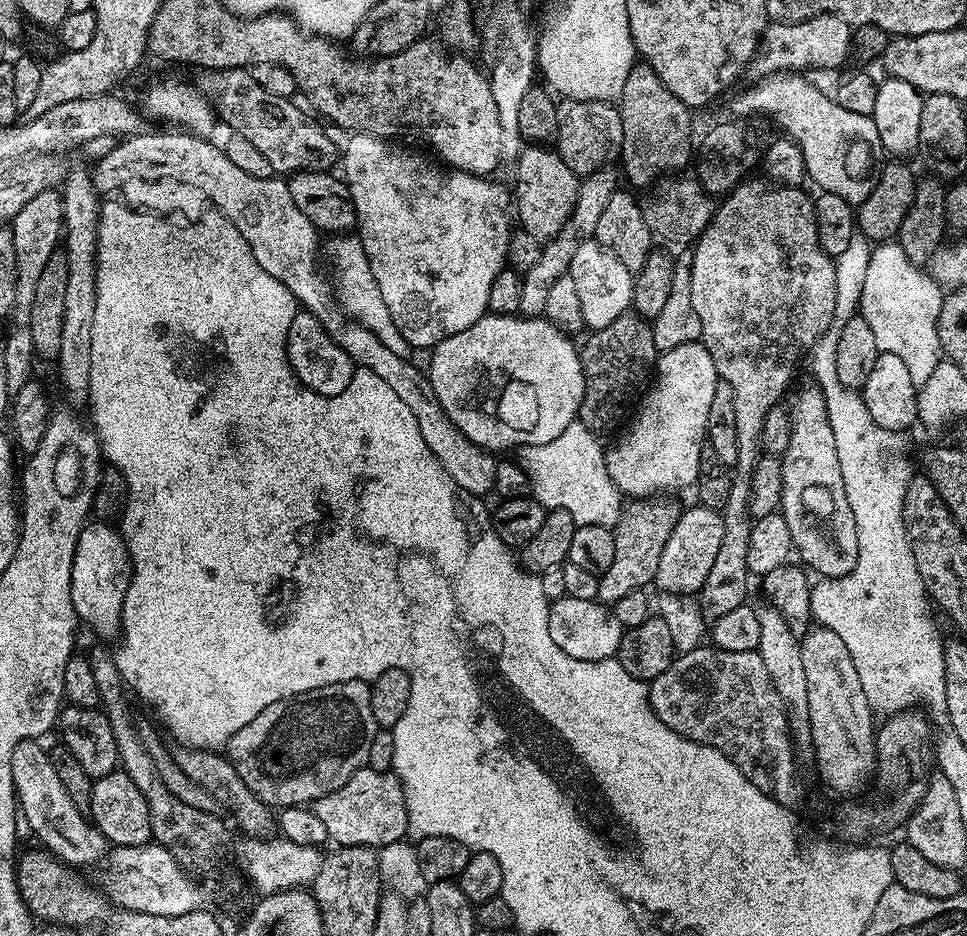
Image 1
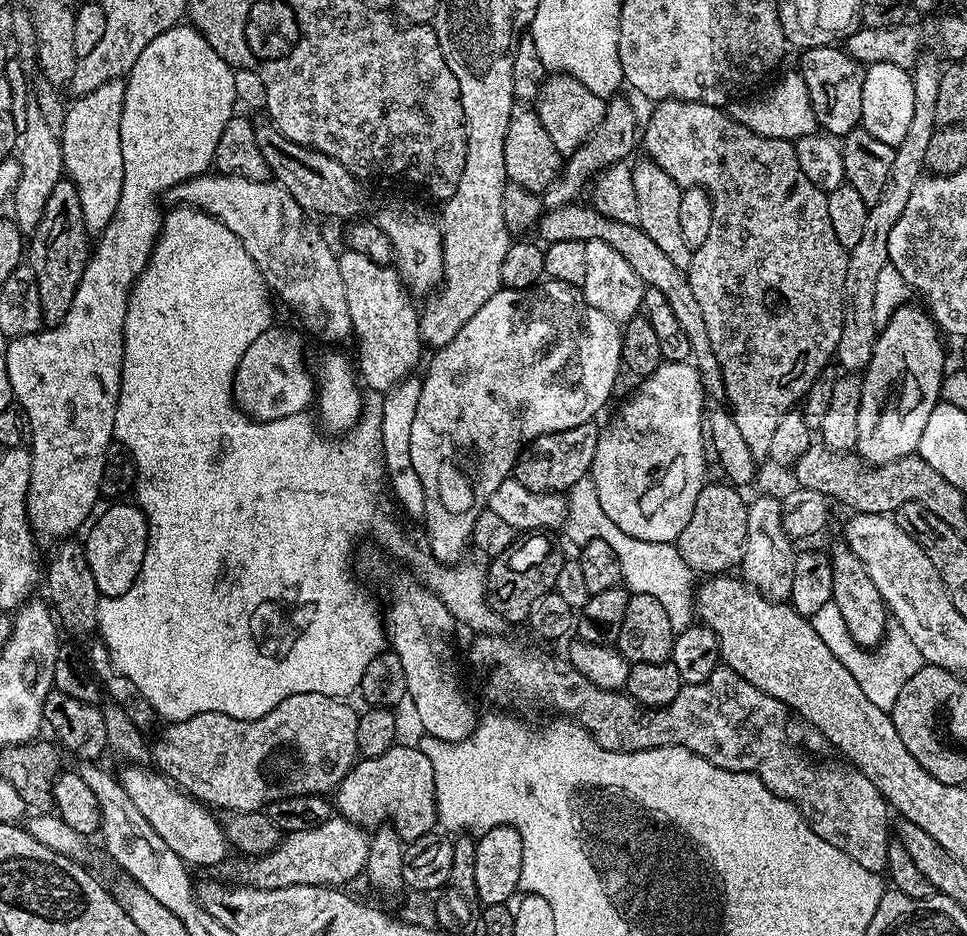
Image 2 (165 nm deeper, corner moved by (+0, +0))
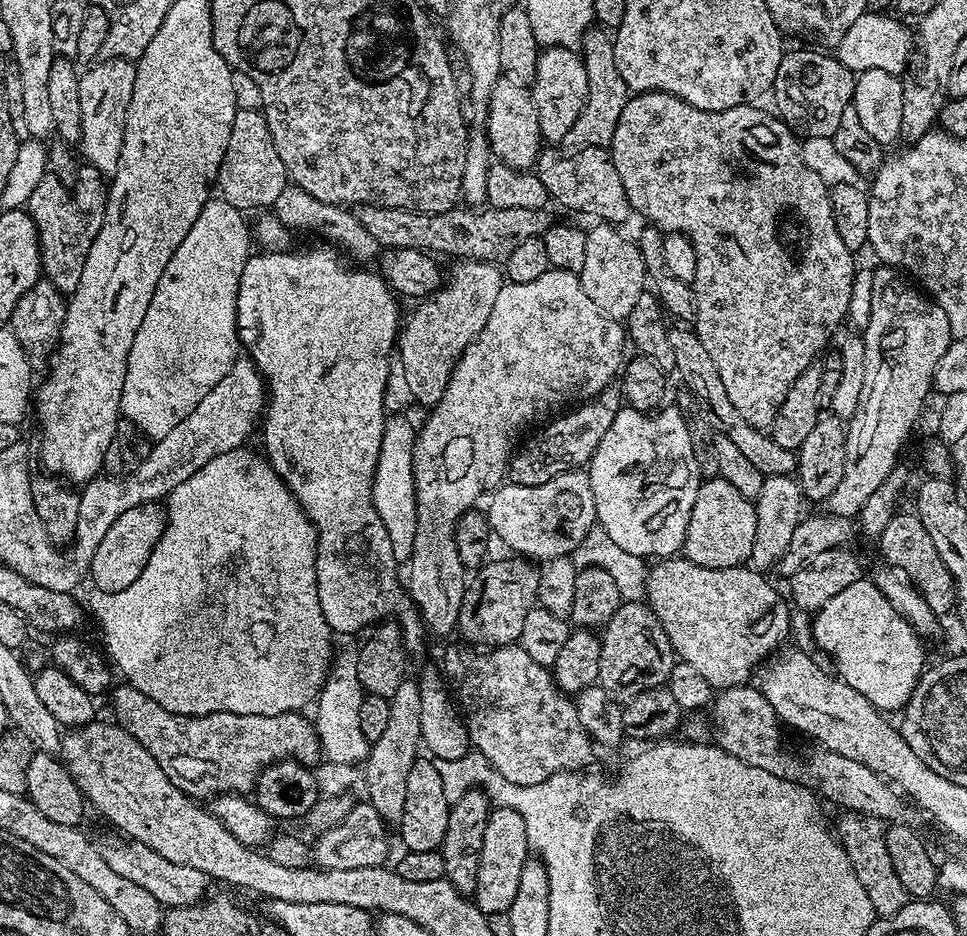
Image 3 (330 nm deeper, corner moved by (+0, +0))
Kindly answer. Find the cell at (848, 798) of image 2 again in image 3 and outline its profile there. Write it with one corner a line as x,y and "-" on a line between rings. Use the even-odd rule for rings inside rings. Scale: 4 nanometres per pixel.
856,814
849,815
848,818
849,820
844,820
840,824
838,839
844,847
844,853
850,858
854,874
858,874
858,882
862,882
870,898
873,913
877,917
899,917
910,902
910,897
906,886
902,886
897,872
894,871
894,862
890,862
890,854
886,850
885,821
879,820
878,817

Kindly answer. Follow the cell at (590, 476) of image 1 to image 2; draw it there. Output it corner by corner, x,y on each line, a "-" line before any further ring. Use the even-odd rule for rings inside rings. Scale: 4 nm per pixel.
590,476
579,479
566,493
566,529
575,547
588,541
600,540
610,546
619,560
620,575
631,593
648,594
665,610
671,630
679,634
693,625
696,616
696,592
694,594
692,571
681,560
673,543
646,543
630,537
606,515
598,500
597,488

